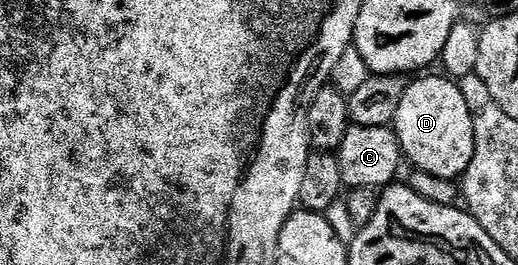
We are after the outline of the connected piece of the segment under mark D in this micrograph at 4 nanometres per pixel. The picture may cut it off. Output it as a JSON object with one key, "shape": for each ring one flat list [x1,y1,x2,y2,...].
{"shape":[[444,75,424,76,417,78,422,80,417,80,414,84,412,81,406,87,392,127,397,133,404,159,412,167,427,174,435,174,439,178,456,181,464,177,475,154,475,130,471,110,467,110,467,101,463,99,460,83]]}

